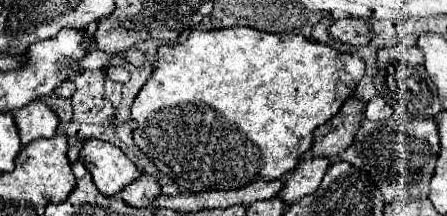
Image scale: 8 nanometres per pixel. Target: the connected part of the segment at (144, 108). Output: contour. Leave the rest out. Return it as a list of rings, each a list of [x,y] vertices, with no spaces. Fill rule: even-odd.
[[[252,27],[190,31],[184,43],[158,49],[152,77],[132,105],[132,119],[138,123],[134,143],[148,159],[158,163],[160,171],[172,171],[172,181],[180,189],[192,193],[238,189],[256,179],[282,179],[312,147],[312,131],[340,111],[362,75],[364,61],[360,57],[338,53],[302,35],[274,35]],[[346,77],[354,77],[352,85]]]

